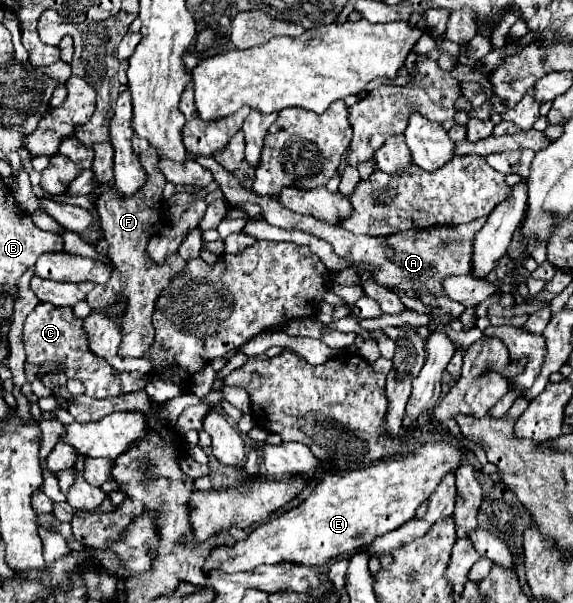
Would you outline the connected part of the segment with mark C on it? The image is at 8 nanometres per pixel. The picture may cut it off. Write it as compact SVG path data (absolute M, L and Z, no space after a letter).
M40 303L24 321L22 343L26 349L26 363L36 367L44 363L60 363L64 365L64 373L68 379L80 379L86 385L86 395L94 399L116 397L124 393L142 391L146 387L146 375L142 373L116 373L112 367L88 351L86 333L82 329L82 319L72 315L72 307L54 307L52 303Z

